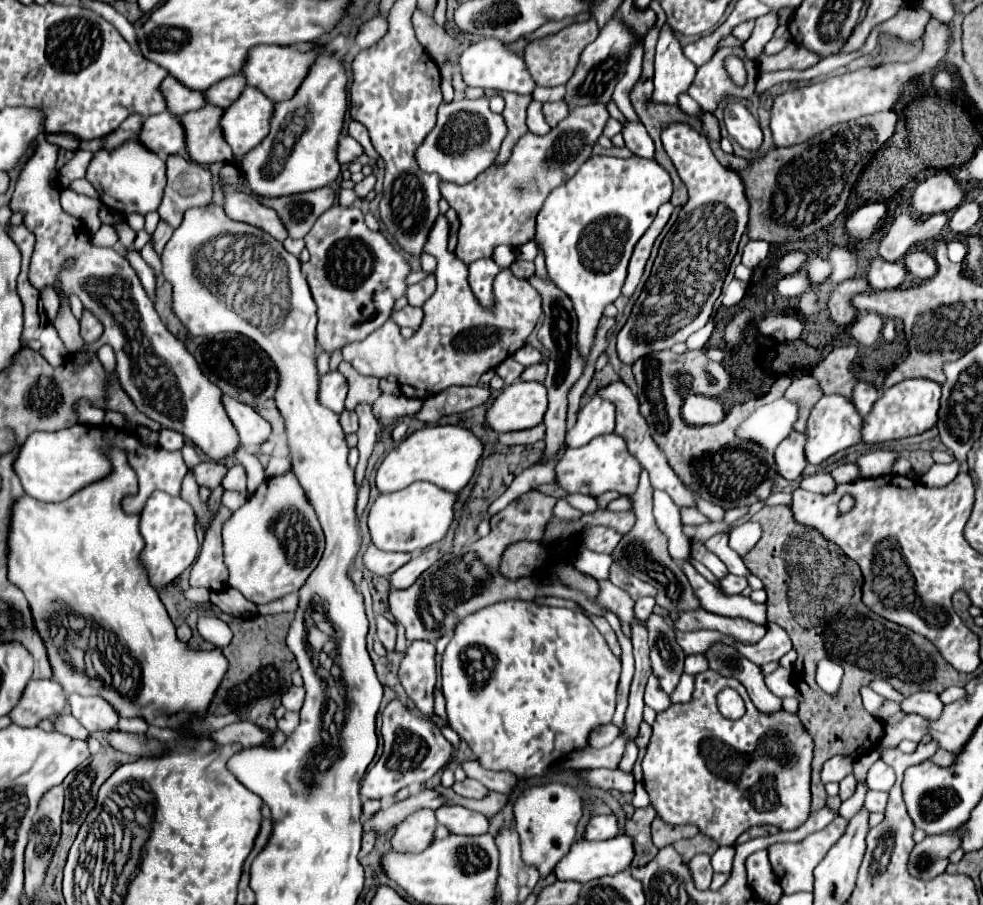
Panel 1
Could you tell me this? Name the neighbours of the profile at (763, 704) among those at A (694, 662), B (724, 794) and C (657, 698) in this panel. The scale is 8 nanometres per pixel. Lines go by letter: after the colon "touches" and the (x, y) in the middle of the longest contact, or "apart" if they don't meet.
A: touches (706, 660)
B: touches (745, 691)
C: apart

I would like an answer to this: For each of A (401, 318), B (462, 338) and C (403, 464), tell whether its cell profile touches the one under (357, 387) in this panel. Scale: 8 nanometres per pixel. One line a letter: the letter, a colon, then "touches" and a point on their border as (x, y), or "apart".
A: apart
B: touches (357, 370)
C: apart

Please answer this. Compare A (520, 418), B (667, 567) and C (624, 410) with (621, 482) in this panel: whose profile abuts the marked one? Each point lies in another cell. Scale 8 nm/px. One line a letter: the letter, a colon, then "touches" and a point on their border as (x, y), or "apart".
A: apart
B: touches (638, 483)
C: touches (627, 448)

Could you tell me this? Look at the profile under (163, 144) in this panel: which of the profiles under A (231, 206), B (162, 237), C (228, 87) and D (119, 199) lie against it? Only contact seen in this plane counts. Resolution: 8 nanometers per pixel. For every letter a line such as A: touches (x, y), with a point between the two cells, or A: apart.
A: apart
B: apart
C: apart
D: touches (148, 150)

